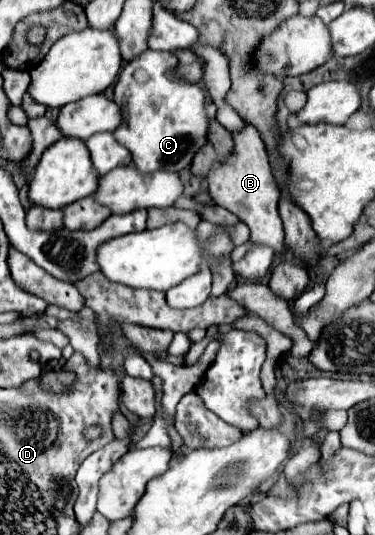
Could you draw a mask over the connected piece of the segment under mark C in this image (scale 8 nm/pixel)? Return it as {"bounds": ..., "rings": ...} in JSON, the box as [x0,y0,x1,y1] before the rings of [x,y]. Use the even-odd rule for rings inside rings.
{"bounds":[114,49,206,173],"rings":[[[146,49],[124,65],[114,85],[114,103],[122,113],[122,123],[114,129],[114,139],[130,151],[132,163],[140,173],[178,173],[188,169],[196,151],[206,143],[206,89],[202,83],[168,79],[166,71],[176,65],[178,59],[170,51]]]}

